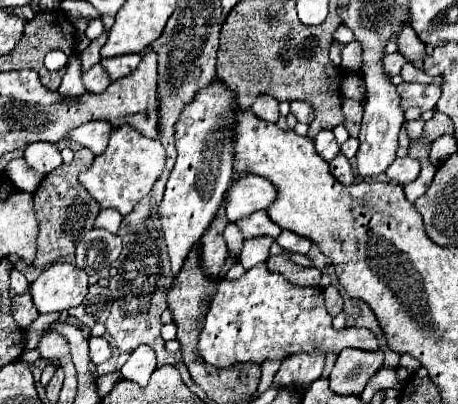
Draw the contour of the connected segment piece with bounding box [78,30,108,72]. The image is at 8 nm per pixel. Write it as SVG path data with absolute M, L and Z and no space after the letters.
M106 30L100 38L96 38L94 42L90 42L90 46L88 46L86 50L82 50L82 52L78 54L78 58L80 58L80 64L82 64L82 70L84 70L84 72L86 72L86 70L90 70L94 64L98 64L98 62L100 62L100 48L104 46L106 38L108 38L108 30Z

